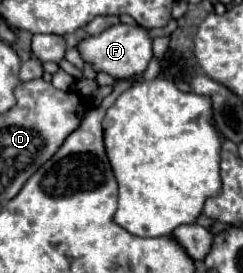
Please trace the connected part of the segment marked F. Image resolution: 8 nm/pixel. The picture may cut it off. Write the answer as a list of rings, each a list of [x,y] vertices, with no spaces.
[[[115,24],[105,32],[101,32],[99,36],[91,36],[79,42],[77,48],[83,60],[93,64],[97,72],[107,72],[119,80],[145,72],[149,60],[153,58],[153,38],[149,36],[149,30],[143,26],[131,26],[131,24]]]

